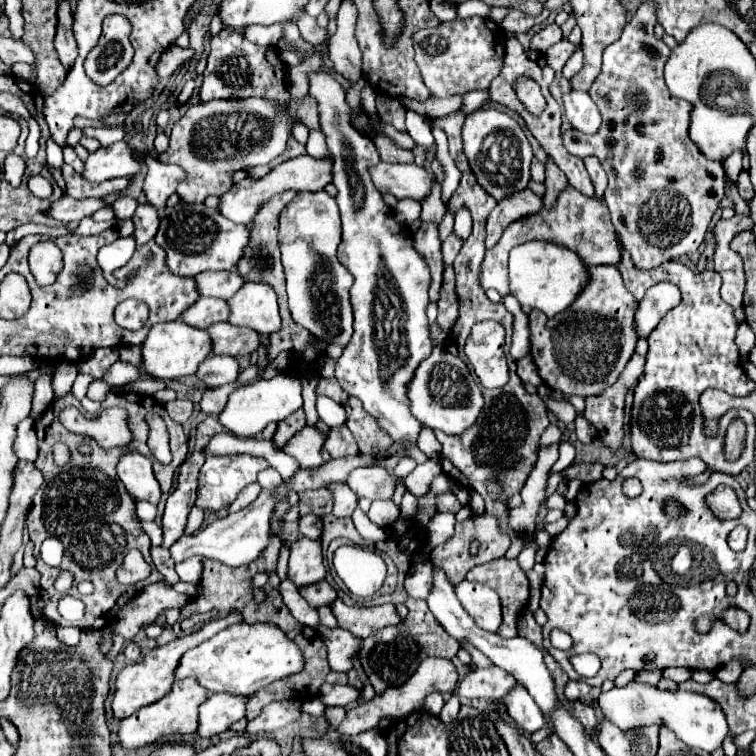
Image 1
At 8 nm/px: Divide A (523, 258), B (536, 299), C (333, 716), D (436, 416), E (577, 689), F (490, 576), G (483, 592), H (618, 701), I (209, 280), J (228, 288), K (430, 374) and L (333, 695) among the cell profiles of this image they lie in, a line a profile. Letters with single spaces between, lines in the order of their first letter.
A B
C
D K
E
F
G
H
I J
L

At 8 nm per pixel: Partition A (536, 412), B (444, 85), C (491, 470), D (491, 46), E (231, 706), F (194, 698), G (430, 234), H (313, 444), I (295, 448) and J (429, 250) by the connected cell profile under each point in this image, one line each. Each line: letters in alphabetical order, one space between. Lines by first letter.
A C
B D
E
F
G J
H I

